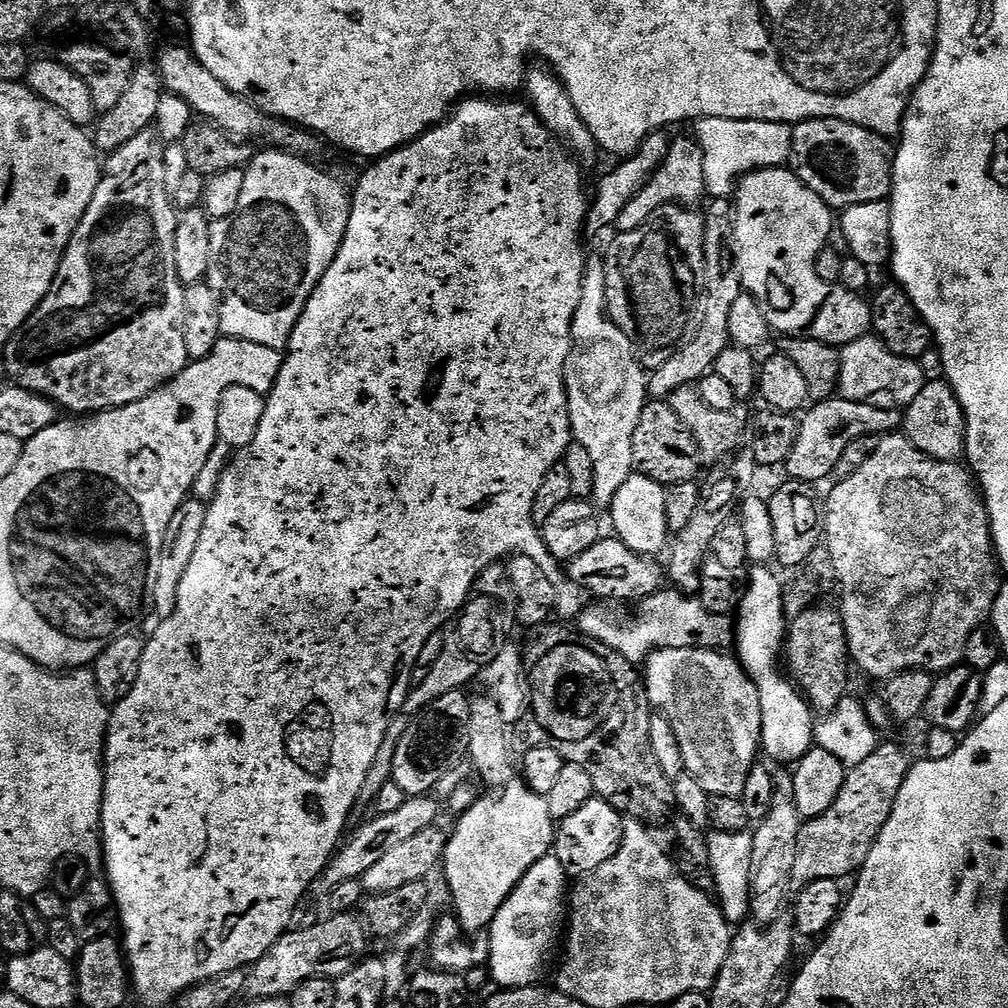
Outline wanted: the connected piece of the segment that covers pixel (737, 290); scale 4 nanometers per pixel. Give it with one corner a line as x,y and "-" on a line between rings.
731,199
712,200
704,218
704,274
702,277
702,299
698,304
700,325
695,325
690,339
681,344
679,350
662,366
648,376
648,394
652,400
667,401
675,388
695,385
702,377
713,371
718,362
718,354
730,346
728,323
734,298
742,295
740,276
736,273
734,255
734,204

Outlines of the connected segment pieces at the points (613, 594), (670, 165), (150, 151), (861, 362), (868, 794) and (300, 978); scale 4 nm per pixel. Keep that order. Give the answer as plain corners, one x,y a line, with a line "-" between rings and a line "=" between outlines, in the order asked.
601,538
590,550
583,554
578,554
578,558
567,561
566,571
570,579
573,580
581,590
589,597
597,596
600,600
632,600
639,602
645,600
647,596
653,596
661,591
666,584
666,568
663,563
655,564
657,561
651,556
640,556
630,546
626,546
618,538
=
691,135
680,136
677,140
675,137
668,145
668,153
662,166
658,166
658,170
649,178
646,186
642,186
642,190
638,190
638,194
634,194
634,198
630,198
626,210
622,210
622,214
618,214
618,222
614,226
615,231
638,230
642,226
642,222
646,222
646,218
650,218
650,214
654,214
654,210
667,204
696,206
699,205
700,199
705,199
705,196
702,150
=
149,130
138,134
138,138
130,138
118,150
112,152
103,161
98,190
94,190
94,198
81,218
80,224
70,238
68,248
64,251
62,262
58,266
58,274
46,294
46,298
30,314
28,321
10,338
10,342
2,349
4,368
8,371
7,379
20,388
44,396
53,404
68,412
88,412
87,414
106,414
112,408
126,408
139,400
147,400
152,392
159,392
165,384
171,384
190,361
186,354
186,334
184,333
185,285
180,283
174,270
174,230
178,213
166,192
163,154
165,145
155,131
=
875,334
863,336
840,348
838,396
841,400
867,404
870,398
875,398
880,402
891,401
893,405
906,406
918,398
925,382
917,361
894,354
=
880,742
866,762
858,762
858,766
847,769
834,806
830,806
826,814
805,819
800,825
793,885
803,886
822,878
843,881
844,876
859,873
878,834
882,834
882,826
886,826
894,810
898,790
902,790
902,782
906,782
909,767
908,752
902,745
=
332,914
329,920
321,924
312,924
309,928
289,930
247,969
247,995
254,1000
279,1000
291,997
295,988
302,986
310,978
335,980
340,977
340,960
356,962
365,955
370,937
361,921
352,914

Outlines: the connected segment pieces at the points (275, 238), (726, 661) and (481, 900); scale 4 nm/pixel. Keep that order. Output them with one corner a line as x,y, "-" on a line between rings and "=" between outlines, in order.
264,150
264,153
253,155
243,169
244,181
242,182
242,194
238,194
238,210
221,220
212,221
210,226
210,270
206,283
210,290
214,290
214,298
218,302
218,318
220,319
220,331
225,337
233,340
245,340
258,346
270,346
277,350
288,347
288,340
292,336
294,326
306,306
306,302
314,294
322,274
326,274
328,267
334,262
338,250
342,246
342,238
346,234
346,226
350,222
350,210
352,201
349,193
344,193
344,188
328,172
315,168
311,159
303,156
294,156
291,152
277,152
=
659,648
650,653
643,665
642,683
646,689
647,703
651,704
659,715
664,716
666,722
670,722
670,726
674,726
678,746
682,746
682,762
684,763
685,773
694,777
698,782
702,782
702,790
706,790
709,796
740,796
746,786
746,778
750,778
750,770
758,763
758,757
762,752
760,746
762,706
758,706
758,690
745,672
744,667
741,666
739,659
733,658
731,655
729,655
730,657
724,655
728,654
711,648
=
509,782
499,794
492,796
470,805
461,814
456,829
450,832
448,844
444,847
442,873
444,872
444,880
448,883
448,892
452,895
452,904
456,907
454,915
460,921
461,928
468,934
483,933
498,914
502,902
510,898
514,886
518,886
526,870
530,870
534,862
549,855
554,848
554,821
548,813
545,797
531,792
523,782

